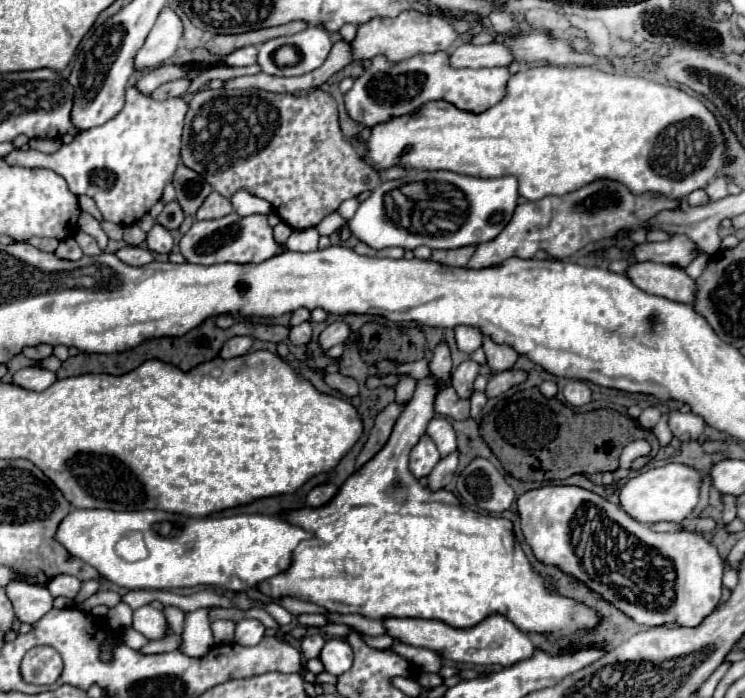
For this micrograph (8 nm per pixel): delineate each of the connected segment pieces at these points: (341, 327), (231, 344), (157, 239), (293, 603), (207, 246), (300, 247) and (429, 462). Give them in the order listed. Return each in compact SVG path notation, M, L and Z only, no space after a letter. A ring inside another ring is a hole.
M336 321L336 323L330 323L330 325L322 331L322 335L320 335L318 341L320 341L320 345L322 345L324 349L330 349L330 347L334 347L334 345L338 345L338 343L344 343L348 335L350 335L348 323Z
M232 337L230 341L226 341L226 345L222 347L220 357L222 359L232 359L232 357L240 357L242 353L248 353L252 347L254 339L252 337Z
M158 223L148 231L146 243L148 243L148 249L150 251L156 251L156 253L170 253L172 251L172 245L174 245L170 231L164 229Z
M280 597L278 601L286 611L290 611L294 617L298 615L304 615L304 613L328 613L324 607L320 605L314 605L314 603L308 603L308 601L300 601L300 599L294 599L294 597Z
M230 213L214 221L196 221L190 231L180 239L180 253L188 263L194 265L216 265L216 263L262 263L274 257L280 245L272 237L272 227L266 221L266 215L248 215L240 217Z
M314 227L304 231L294 231L284 243L290 251L316 251L318 249L318 231Z
M424 435L410 453L410 471L416 479L422 479L434 469L434 465L438 461L440 461L440 453L438 453L436 445L432 443L432 439L428 435Z

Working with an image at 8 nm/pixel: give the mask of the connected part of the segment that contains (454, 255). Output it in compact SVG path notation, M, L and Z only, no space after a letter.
M460 247L460 249L450 249L450 251L432 251L432 261L446 265L446 267L464 267L468 259L472 257L476 247Z

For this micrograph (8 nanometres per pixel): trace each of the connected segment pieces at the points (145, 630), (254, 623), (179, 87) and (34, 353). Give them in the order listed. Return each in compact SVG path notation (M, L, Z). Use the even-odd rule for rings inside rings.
M144 605L144 607L140 607L140 609L134 611L132 627L138 633L146 635L150 641L162 639L164 633L166 633L166 625L168 625L168 621L166 621L164 613L158 611L158 609L154 609L152 605Z
M242 619L236 623L236 635L234 643L238 645L258 645L258 641L264 637L264 625L258 619Z
M182 77L182 79L176 79L176 81L168 81L164 85L160 85L150 97L154 99L168 99L168 97L182 97L190 87L190 79L188 77Z
M42 343L42 345L34 345L34 347L24 347L22 355L26 355L32 361L40 361L40 359L52 355L52 345L44 345Z

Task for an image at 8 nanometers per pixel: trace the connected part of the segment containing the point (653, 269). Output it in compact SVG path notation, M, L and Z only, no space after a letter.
M638 261L628 267L626 277L642 291L670 301L690 303L690 297L694 297L694 279L690 279L684 269L674 269L672 265Z

